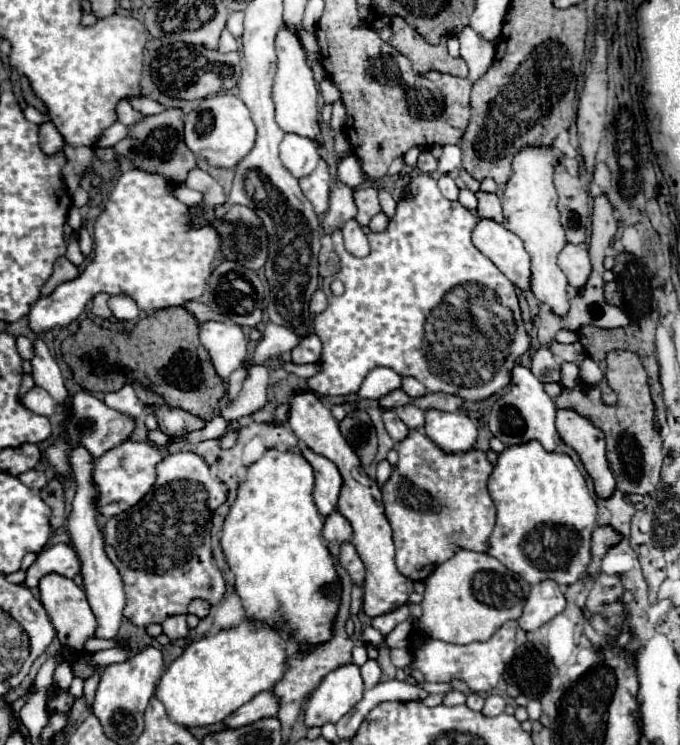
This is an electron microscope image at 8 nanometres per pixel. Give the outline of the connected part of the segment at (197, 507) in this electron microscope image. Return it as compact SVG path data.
M193 451L169 453L157 465L157 481L153 489L129 511L111 517L105 523L105 553L117 567L127 605L123 615L137 627L147 627L151 623L163 623L171 615L187 613L187 605L193 599L203 599L215 605L225 595L223 575L211 555L211 515L227 499L227 487L209 473L209 465L203 457Z

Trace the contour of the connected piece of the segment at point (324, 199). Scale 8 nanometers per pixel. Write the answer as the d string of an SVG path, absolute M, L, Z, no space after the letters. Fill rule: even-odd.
M319 161L317 169L309 175L299 179L301 191L305 193L305 197L311 201L313 209L317 215L323 215L329 207L329 187L331 187L331 175L329 175L329 167L325 161Z

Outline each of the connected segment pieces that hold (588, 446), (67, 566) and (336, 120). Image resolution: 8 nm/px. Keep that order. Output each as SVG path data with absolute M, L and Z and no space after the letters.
M557 409L557 431L579 453L581 463L595 481L597 495L609 497L615 491L615 479L605 455L605 433L575 409Z
M53 545L43 549L37 555L37 561L27 569L27 577L25 577L25 585L29 589L37 587L39 579L49 575L49 573L57 573L63 577L73 579L77 573L81 571L77 555L73 551L73 547L69 545Z
M337 101L337 103L333 103L333 117L331 117L329 127L335 131L341 131L343 125L345 125L345 109L343 109L341 101Z

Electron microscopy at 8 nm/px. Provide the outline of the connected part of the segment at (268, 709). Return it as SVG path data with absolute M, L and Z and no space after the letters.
M263 691L259 695L255 695L251 701L247 701L243 707L239 707L235 713L231 713L225 723L227 727L241 727L241 725L249 725L261 717L271 717L277 715L279 711L279 697L273 691Z

